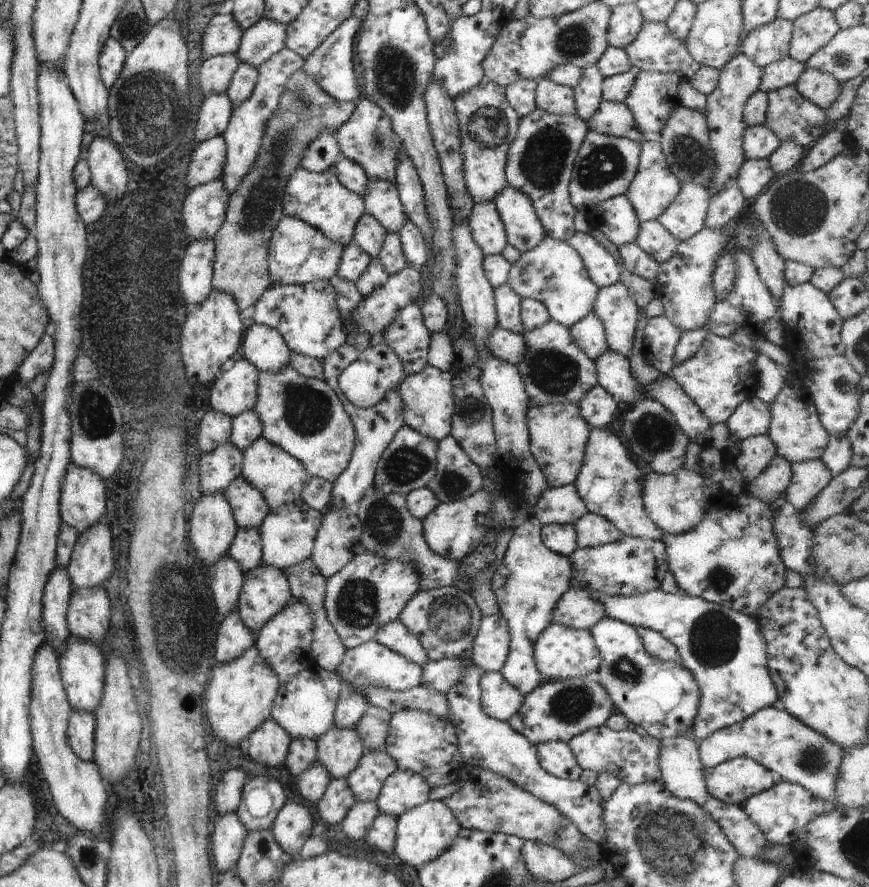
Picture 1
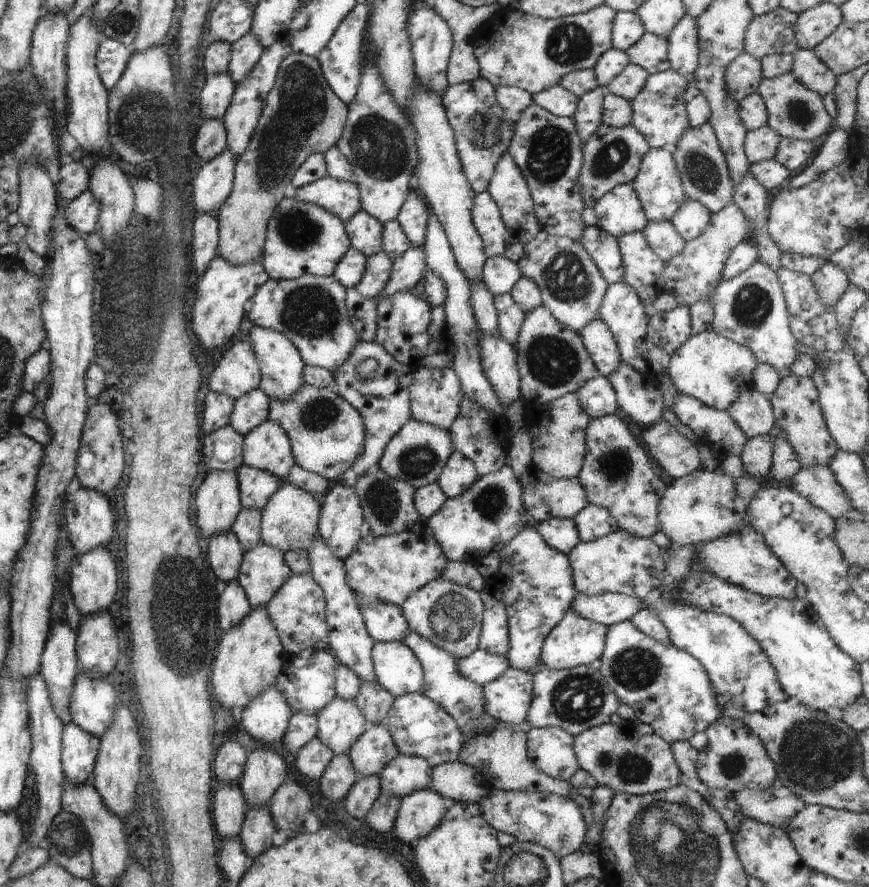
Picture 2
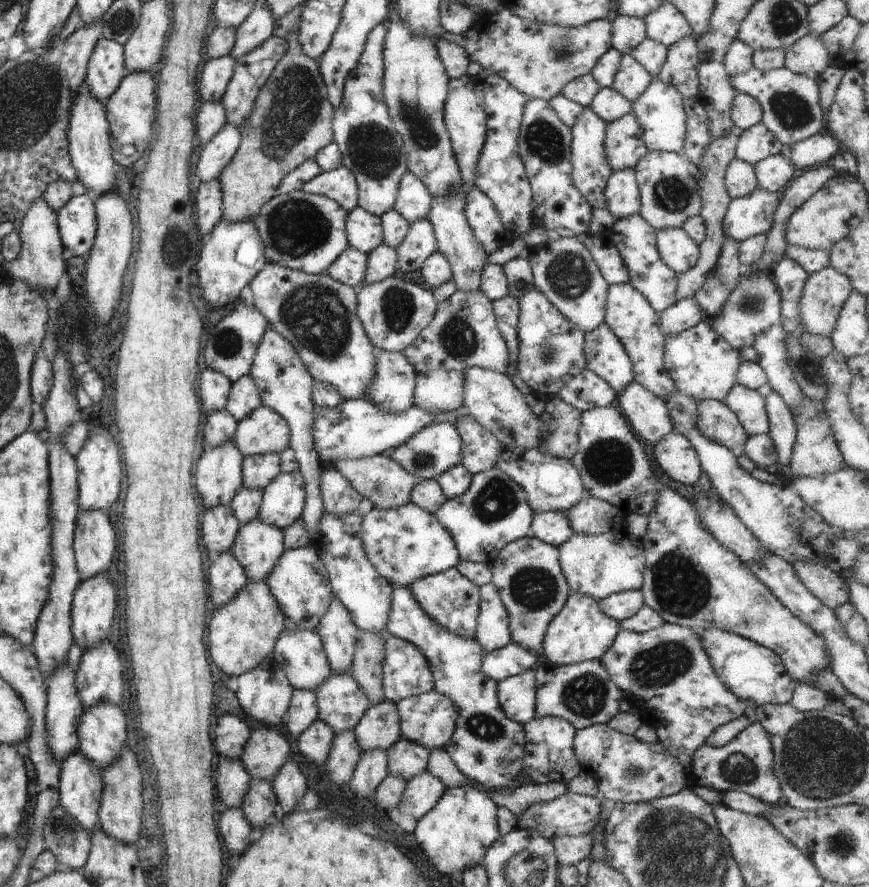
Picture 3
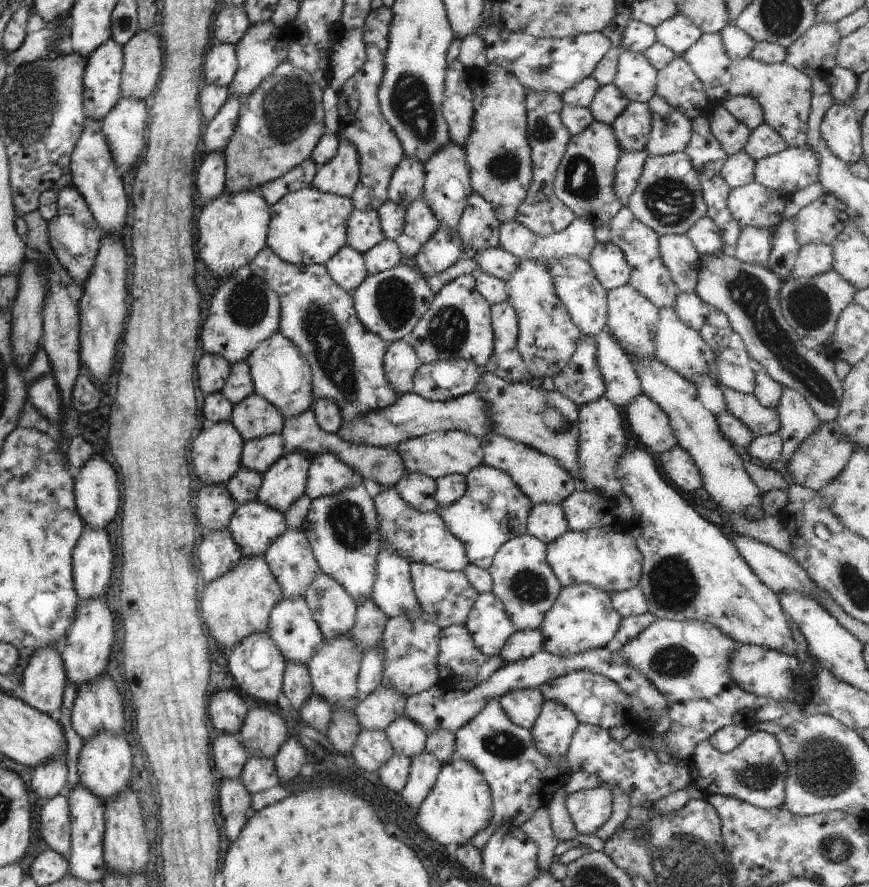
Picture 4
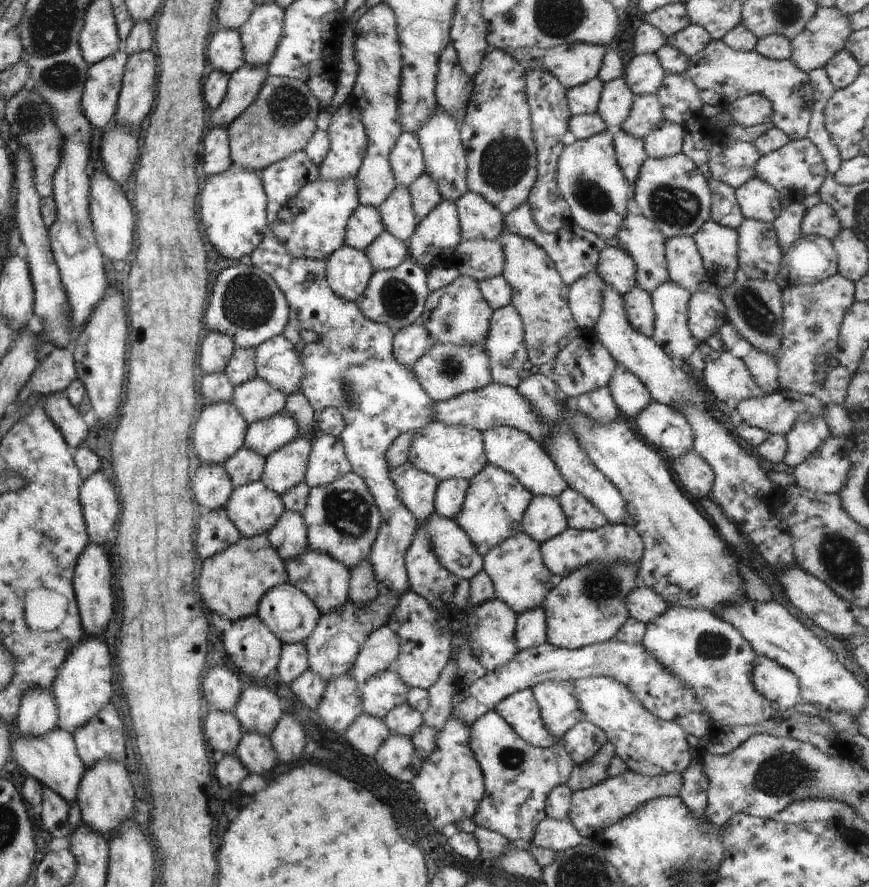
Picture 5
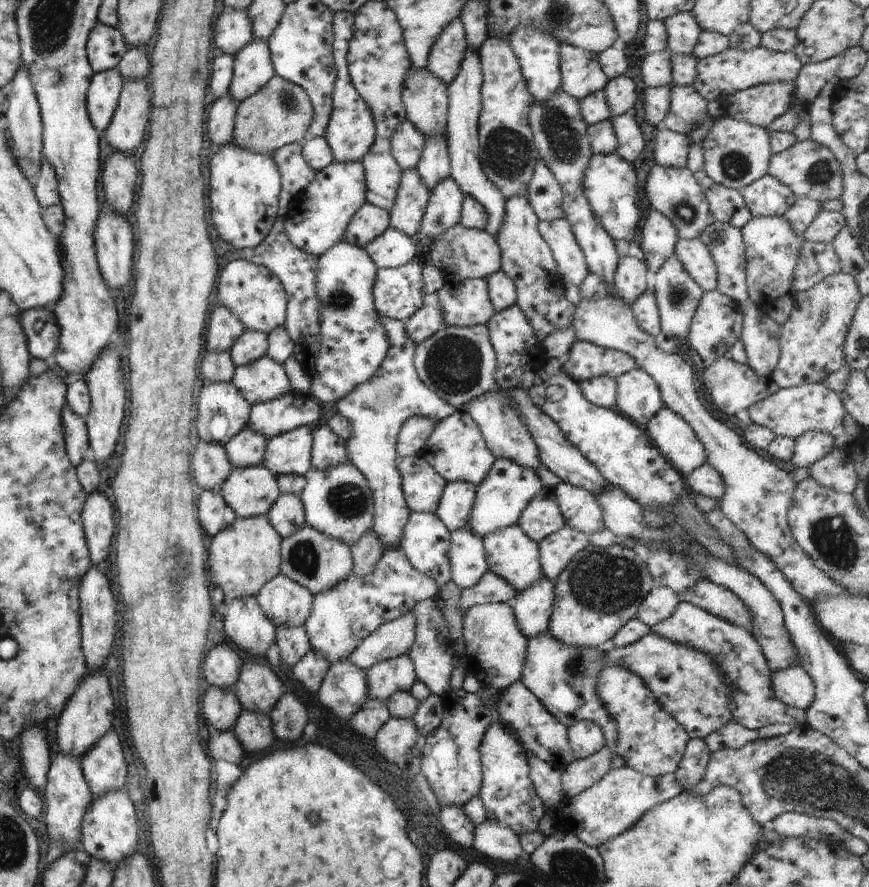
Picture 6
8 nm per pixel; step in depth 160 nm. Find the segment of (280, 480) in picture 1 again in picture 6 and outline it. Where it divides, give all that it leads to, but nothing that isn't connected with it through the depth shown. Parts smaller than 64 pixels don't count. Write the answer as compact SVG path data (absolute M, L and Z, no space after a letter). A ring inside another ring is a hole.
M267 354L247 365L233 368L231 384L249 406L279 398L290 390L282 365Z

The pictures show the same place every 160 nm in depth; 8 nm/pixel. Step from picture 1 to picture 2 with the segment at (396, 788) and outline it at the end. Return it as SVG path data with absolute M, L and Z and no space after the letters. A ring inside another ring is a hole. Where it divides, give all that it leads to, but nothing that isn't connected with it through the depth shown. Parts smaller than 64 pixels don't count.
M398 754L378 772L379 790L401 800L419 789L427 789L430 772L425 760Z

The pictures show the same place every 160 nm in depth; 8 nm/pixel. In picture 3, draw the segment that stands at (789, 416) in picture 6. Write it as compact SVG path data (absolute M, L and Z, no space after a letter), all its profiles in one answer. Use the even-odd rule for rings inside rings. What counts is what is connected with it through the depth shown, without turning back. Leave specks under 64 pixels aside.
M739 385L731 386L722 404L737 418L748 436L768 435L769 424L765 404L756 390Z

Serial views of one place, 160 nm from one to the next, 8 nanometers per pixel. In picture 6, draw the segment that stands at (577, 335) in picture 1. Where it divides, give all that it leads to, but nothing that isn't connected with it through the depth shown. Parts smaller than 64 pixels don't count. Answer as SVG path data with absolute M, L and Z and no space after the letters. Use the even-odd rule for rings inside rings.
M638 367L615 379L615 411L637 424L647 420L663 406L657 384Z

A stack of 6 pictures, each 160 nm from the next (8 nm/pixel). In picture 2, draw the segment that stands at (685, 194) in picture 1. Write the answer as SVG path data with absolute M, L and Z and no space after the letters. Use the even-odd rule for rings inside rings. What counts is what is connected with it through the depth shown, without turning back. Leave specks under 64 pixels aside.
M685 199L668 220L684 241L699 236L707 226L710 212L695 199Z

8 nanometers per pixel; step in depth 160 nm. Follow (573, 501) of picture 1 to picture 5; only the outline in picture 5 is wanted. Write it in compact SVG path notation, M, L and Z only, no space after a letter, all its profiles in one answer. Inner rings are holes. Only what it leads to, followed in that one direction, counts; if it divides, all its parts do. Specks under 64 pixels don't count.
M493 426L482 433L482 440L487 463L513 474L515 480L523 488L527 488L532 496L546 495L556 498L565 488L568 488L567 482L563 480L541 446L529 438L527 434L514 427Z

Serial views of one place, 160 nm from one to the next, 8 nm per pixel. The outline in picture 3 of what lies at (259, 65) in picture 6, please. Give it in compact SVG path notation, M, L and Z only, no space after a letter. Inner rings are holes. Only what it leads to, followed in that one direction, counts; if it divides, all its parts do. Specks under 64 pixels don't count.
M225 122L221 130L204 144L199 154L199 162L195 174L201 182L216 180L219 172L227 166L227 162L233 158L239 145L240 135L235 126Z

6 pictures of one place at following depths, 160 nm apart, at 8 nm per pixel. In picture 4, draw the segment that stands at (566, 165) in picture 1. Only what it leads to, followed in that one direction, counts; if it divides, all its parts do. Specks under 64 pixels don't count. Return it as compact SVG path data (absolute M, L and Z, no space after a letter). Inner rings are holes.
M551 91L526 93L524 109L526 116L526 139L530 148L531 180L523 202L517 207L514 220L538 235L548 235L567 228L574 212L554 195L556 168L564 155L570 134L561 124L559 116L562 105L560 95Z

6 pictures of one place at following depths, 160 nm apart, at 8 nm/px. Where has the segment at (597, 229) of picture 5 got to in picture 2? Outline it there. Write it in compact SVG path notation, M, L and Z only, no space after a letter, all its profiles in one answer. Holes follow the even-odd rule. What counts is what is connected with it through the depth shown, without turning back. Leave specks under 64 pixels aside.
M599 86L578 96L572 119L582 144L601 124L603 89Z

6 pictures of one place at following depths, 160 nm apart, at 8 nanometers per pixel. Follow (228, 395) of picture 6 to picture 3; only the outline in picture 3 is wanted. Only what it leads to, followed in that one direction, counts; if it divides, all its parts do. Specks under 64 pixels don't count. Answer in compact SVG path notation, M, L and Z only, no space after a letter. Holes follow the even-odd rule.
M232 440L203 450L193 470L193 482L200 507L229 504L242 486L242 457Z

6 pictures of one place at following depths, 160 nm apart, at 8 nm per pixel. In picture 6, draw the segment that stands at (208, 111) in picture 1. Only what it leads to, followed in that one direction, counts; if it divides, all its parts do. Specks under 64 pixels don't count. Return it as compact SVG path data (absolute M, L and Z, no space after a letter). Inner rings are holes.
M223 9L213 26L213 44L217 53L233 57L251 40L251 20L247 18L247 9Z

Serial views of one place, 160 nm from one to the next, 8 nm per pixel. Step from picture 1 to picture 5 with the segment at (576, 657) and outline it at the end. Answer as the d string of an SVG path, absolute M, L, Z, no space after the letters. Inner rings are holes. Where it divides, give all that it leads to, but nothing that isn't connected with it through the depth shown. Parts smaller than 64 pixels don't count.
M591 562L555 582L543 600L546 642L555 648L574 650L613 639L627 620L623 598L639 585L638 570L631 564Z

